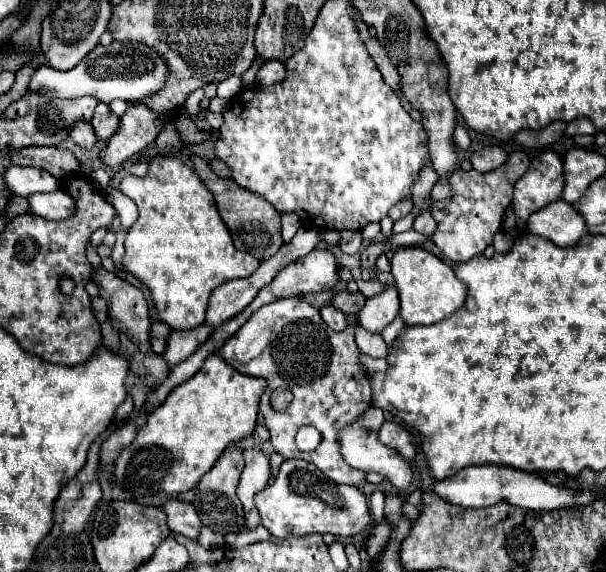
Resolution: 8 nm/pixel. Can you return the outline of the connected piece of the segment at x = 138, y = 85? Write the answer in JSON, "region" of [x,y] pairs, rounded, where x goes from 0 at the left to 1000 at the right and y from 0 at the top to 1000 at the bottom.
{"region":[[[185,73],[182,80],[162,77],[145,98],[135,101],[129,115],[112,126],[96,126],[79,119],[79,126],[56,126],[50,157],[69,161],[86,171],[129,171],[129,168],[158,168],[165,178],[182,182],[191,171],[208,178],[228,178],[241,168],[257,164],[271,154],[277,140],[277,108],[241,77],[231,73]]]}

